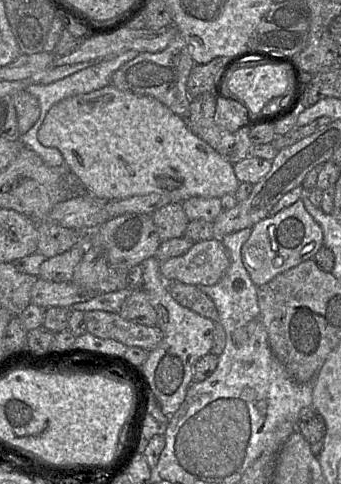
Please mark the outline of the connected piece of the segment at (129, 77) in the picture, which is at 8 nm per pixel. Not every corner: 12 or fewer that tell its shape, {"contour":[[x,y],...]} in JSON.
{"contour":[[177,33],[113,74],[121,91],[151,96],[185,117],[194,64]]}

